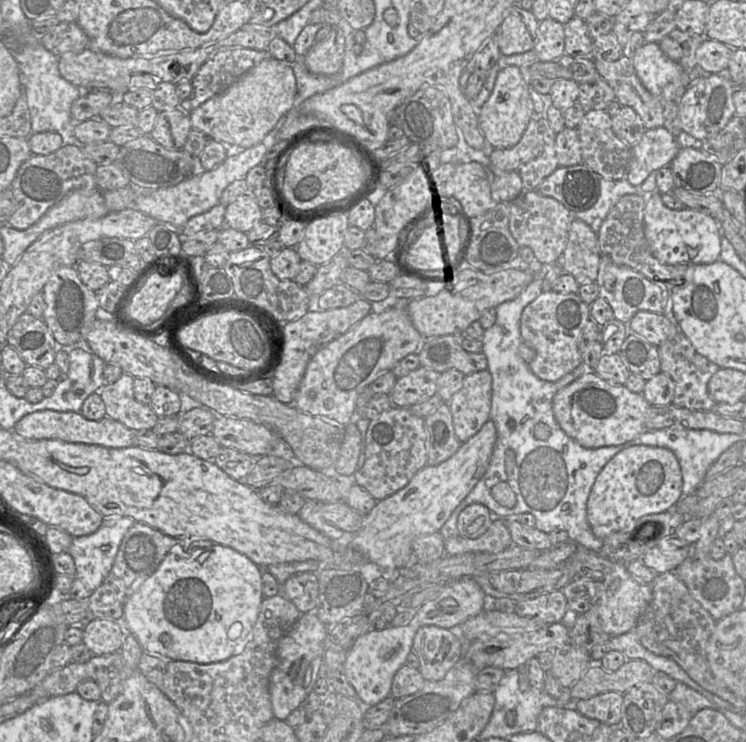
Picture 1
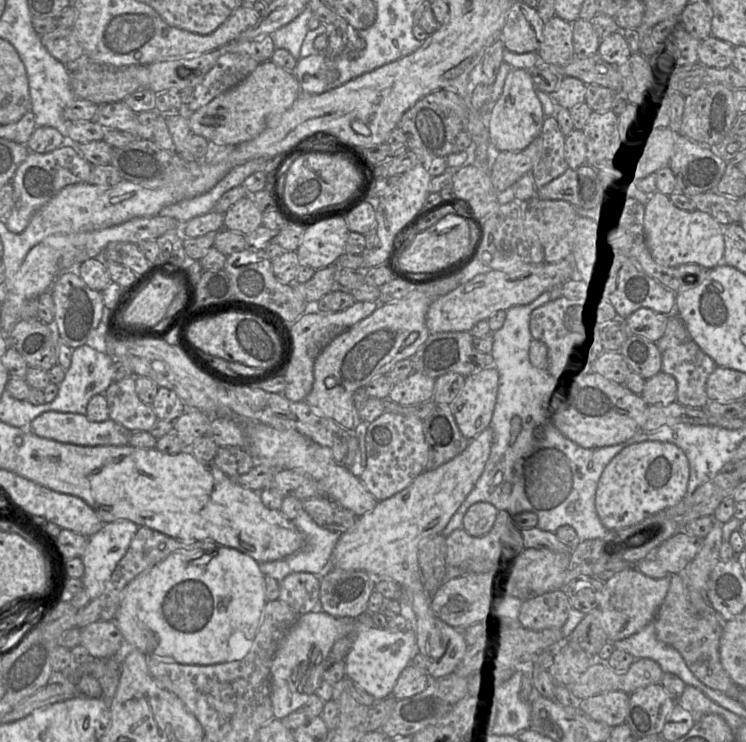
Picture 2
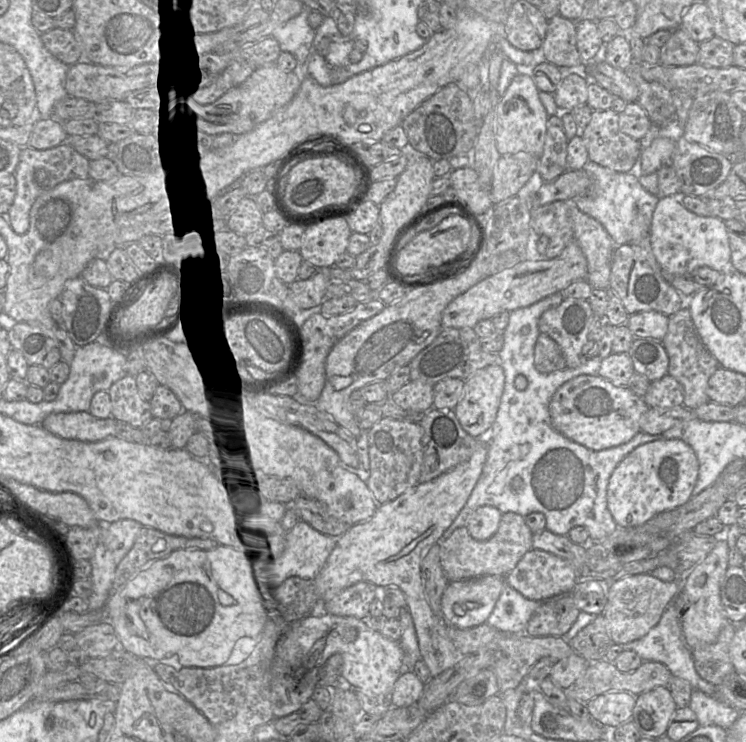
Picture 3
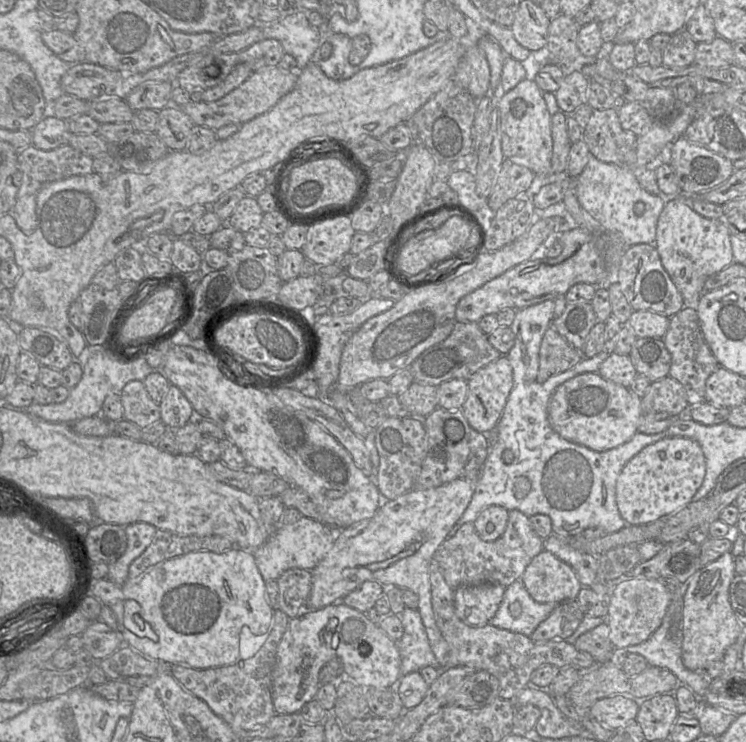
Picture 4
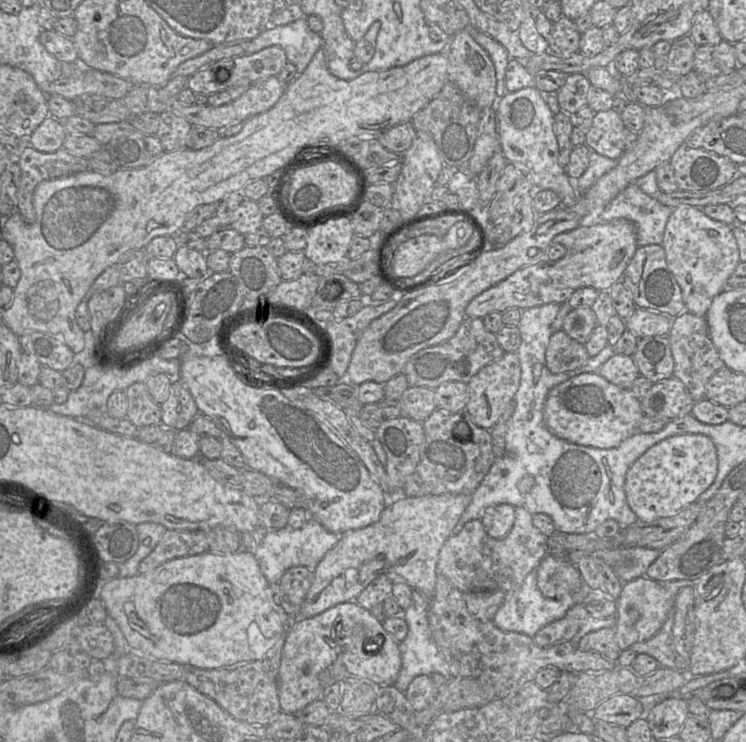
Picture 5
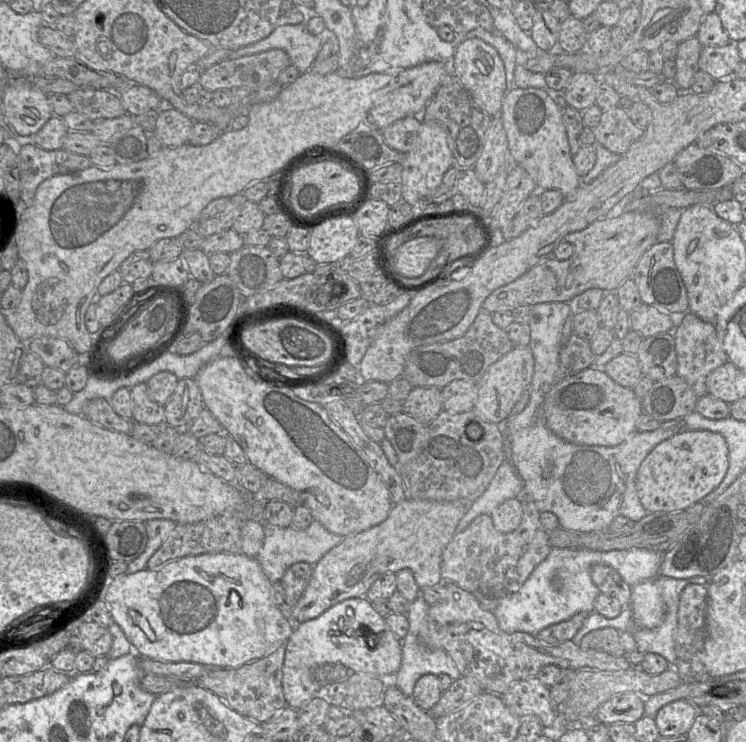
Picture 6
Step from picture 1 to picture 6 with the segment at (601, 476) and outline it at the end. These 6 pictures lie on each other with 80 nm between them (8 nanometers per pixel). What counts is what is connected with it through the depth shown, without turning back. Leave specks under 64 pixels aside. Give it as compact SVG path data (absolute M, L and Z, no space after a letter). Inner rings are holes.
M708 430L680 432L658 444L641 463L635 480L639 500L648 513L683 511L714 490L728 466L728 446L721 434Z

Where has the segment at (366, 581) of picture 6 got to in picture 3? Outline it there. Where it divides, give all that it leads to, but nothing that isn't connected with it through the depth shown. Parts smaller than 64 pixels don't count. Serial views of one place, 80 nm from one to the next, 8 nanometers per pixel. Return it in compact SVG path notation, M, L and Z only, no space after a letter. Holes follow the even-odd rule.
M480 442L478 443L475 451L471 455L471 457L465 461L454 467L453 469L443 473L442 475L438 476L437 478L428 481L428 482L418 482L416 485L414 485L412 488L409 488L406 490L404 493L402 493L400 496L395 498L394 500L382 503L378 505L375 513L368 518L367 520L363 522L356 523L352 526L349 527L349 529L339 536L335 547L333 548L332 552L330 553L325 565L322 567L320 572L317 574L315 577L315 587L317 591L317 595L319 597L320 601L320 607L321 607L321 602L323 601L328 601L330 600L333 596L338 594L340 591L344 590L345 588L348 588L358 582L361 581L368 581L371 583L374 583L377 586L390 586L390 585L395 585L398 586L405 594L406 597L406 609L410 612L415 630L416 630L416 635L417 635L417 640L418 640L418 645L419 645L419 650L422 656L423 661L426 663L430 674L432 677L435 677L439 674L441 674L443 671L451 668L455 664L457 664L463 657L464 655L454 646L452 641L450 640L445 623L433 613L429 602L426 598L423 584L422 584L422 576L421 576L421 561L422 558L424 557L426 551L435 543L439 543L442 540L443 533L446 531L446 529L452 524L452 522L455 520L461 509L464 507L465 503L467 502L472 490L474 489L485 464L485 461L487 459L487 454L488 454L488 445L486 443Z

